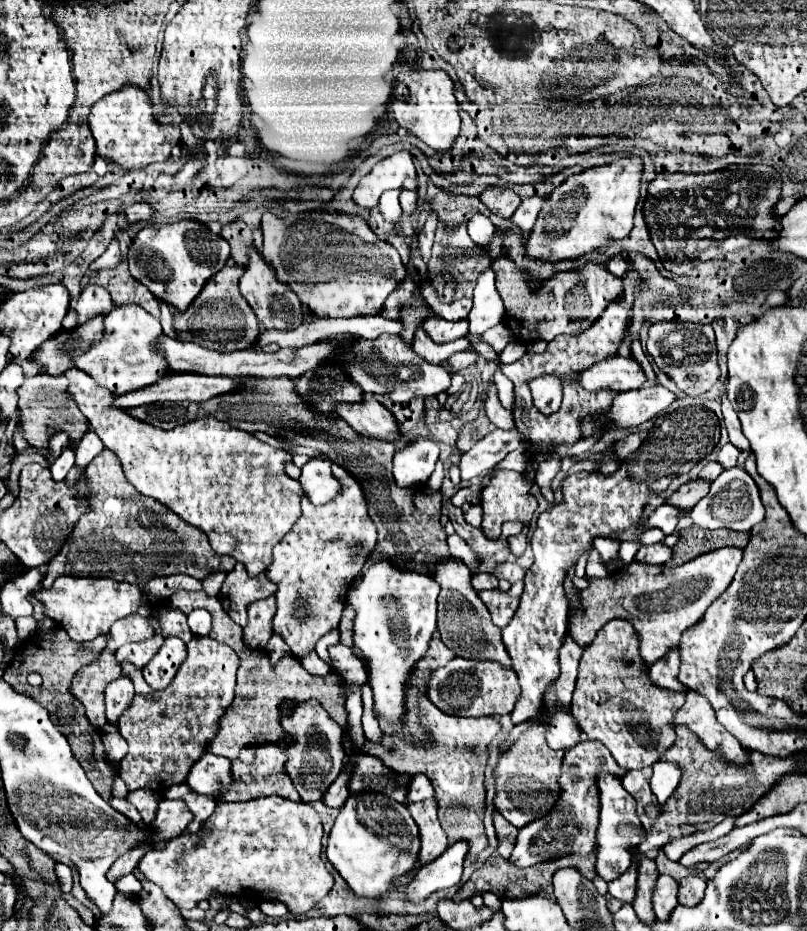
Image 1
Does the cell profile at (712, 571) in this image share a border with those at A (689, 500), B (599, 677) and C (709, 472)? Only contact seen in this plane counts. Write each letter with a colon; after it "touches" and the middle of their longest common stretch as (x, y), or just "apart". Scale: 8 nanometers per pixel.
A: apart
B: touches (636, 632)
C: apart

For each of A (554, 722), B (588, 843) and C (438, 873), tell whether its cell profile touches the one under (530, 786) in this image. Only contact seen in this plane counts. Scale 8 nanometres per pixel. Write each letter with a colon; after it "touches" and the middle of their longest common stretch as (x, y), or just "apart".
A: touches (554, 748)
B: touches (557, 791)
C: apart

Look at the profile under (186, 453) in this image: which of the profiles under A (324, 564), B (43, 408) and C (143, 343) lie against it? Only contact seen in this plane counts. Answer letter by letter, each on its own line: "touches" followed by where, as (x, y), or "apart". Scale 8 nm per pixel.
A: touches (285, 534)
B: touches (76, 402)
C: touches (95, 381)

